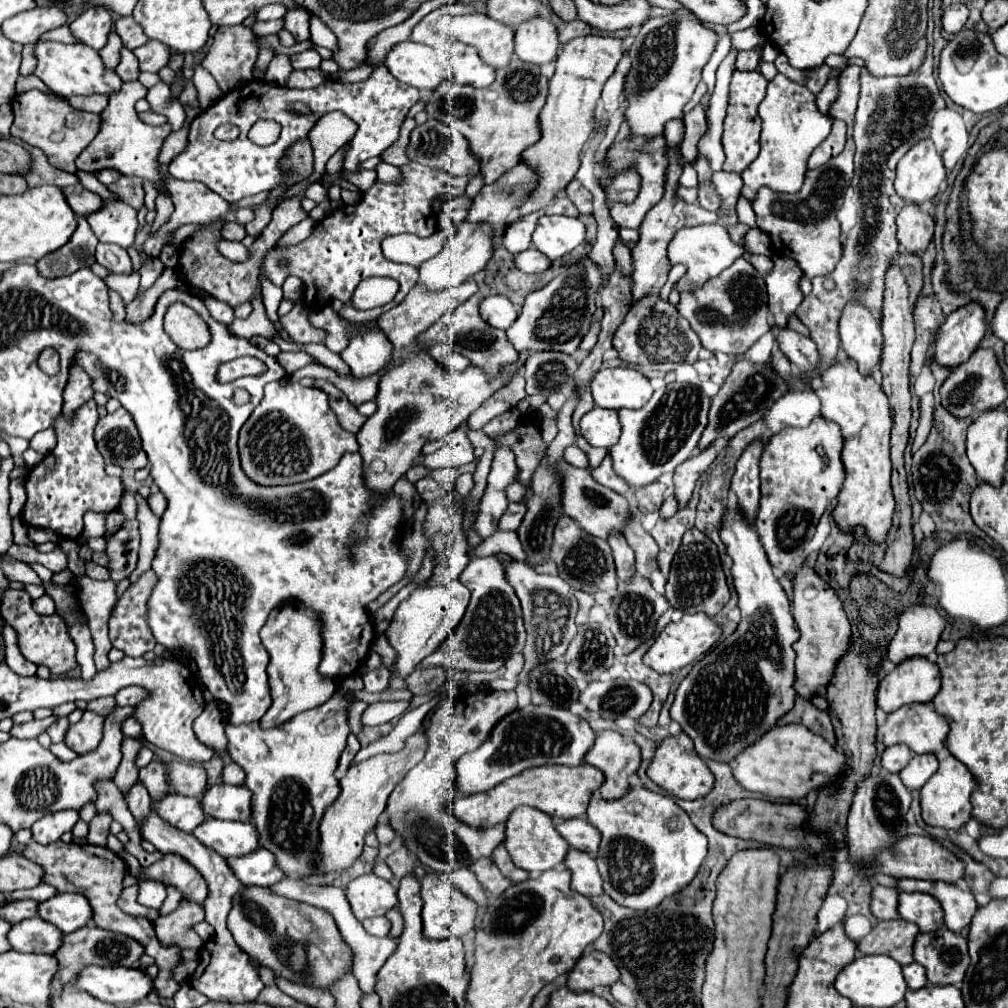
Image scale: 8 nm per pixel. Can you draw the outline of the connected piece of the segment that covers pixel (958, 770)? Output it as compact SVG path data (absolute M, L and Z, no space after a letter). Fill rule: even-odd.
M947 754L939 760L939 770L925 782L925 786L919 790L921 798L921 810L923 810L923 820L931 826L941 826L941 828L951 828L957 830L961 828L969 818L971 818L971 804L969 804L969 794L975 788L973 774L965 764L961 764L955 756Z

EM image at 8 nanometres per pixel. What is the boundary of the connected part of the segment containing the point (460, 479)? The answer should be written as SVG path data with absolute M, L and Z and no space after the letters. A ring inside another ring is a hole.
M464 473L461 474L461 476L457 476L455 490L457 490L463 498L468 498L471 488L473 488L473 473Z

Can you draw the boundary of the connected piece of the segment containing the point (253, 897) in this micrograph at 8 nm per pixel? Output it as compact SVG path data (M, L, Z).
M251 886L237 894L233 898L227 926L237 946L249 958L293 984L329 990L329 982L337 982L337 978L353 966L353 950L345 944L333 916L327 910L275 896L269 888Z

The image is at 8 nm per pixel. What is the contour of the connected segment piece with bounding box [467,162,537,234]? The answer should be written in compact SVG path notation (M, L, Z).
M519 162L497 182L485 184L475 196L467 214L469 222L489 222L497 234L505 230L505 218L513 214L537 184L537 170L527 162Z

